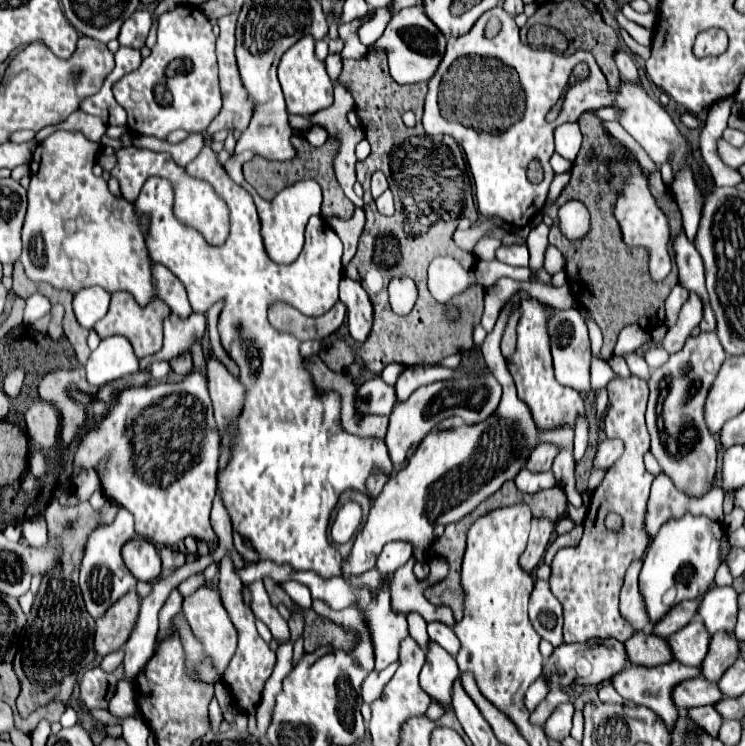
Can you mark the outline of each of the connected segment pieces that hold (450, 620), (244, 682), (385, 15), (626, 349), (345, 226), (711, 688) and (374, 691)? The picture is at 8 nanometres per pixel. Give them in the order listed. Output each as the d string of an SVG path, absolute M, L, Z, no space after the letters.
M414 556L408 560L408 564L404 564L398 572L394 572L392 580L390 582L390 590L392 590L392 606L396 606L398 612L418 612L422 614L422 618L426 622L444 622L448 626L454 624L454 616L452 616L452 610L446 608L446 606L434 606L430 604L426 598L424 598L424 590L426 590L426 584L420 582L416 576L414 576L413 567L416 563Z
M228 554L220 560L218 590L220 590L222 602L224 602L224 606L226 606L228 614L230 614L236 630L238 630L238 648L236 648L236 654L230 660L230 664L228 664L228 668L226 668L224 676L222 676L222 682L228 688L236 710L242 712L242 714L246 714L246 716L254 716L258 704L260 704L260 698L262 698L264 682L270 678L270 674L272 674L272 670L276 666L276 654L270 650L270 646L262 640L262 636L256 630L254 614L252 614L252 610L242 600L242 580L238 578L236 568L232 564L232 558Z
M378 10L376 16L374 16L374 20L368 22L368 24L364 24L364 26L358 30L360 42L362 42L364 46L370 46L370 42L378 40L380 34L384 32L384 28L386 28L386 22L388 22L390 18L392 18L392 16L390 16L388 10Z
M626 326L622 328L620 332L620 338L616 342L616 348L614 348L614 354L616 356L626 356L630 352L636 352L644 342L648 342L652 336L650 332L642 330L640 326Z
M356 208L356 210L354 210L354 216L352 216L350 220L338 220L338 218L334 216L334 220L328 220L328 222L330 222L332 230L338 234L338 238L340 238L342 244L344 244L344 260L342 260L342 264L346 266L346 264L352 260L352 256L356 254L358 232L362 230L362 226L360 226L360 212L358 212L358 208Z
M702 678L684 680L682 684L678 684L678 688L674 688L674 706L678 710L716 704L718 700L722 700L722 692L718 690L718 686Z
M398 662L390 664L390 666L388 666L386 670L382 670L380 674L372 672L372 674L364 680L364 684L362 684L362 696L364 696L364 702L366 702L366 704L370 704L374 698L378 698L378 696L382 694L384 686L390 682L390 678L394 676L396 668L398 668Z

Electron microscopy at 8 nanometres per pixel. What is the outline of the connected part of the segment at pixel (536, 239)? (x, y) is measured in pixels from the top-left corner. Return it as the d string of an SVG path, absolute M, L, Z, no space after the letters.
M544 222L538 228L530 230L526 246L528 246L530 254L529 268L532 271L537 271L542 268L542 254L544 254L546 246L548 246L548 226Z

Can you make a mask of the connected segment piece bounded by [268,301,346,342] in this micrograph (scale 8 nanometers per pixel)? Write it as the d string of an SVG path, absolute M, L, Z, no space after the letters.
M338 301L326 314L322 314L318 318L308 318L302 312L298 312L296 308L292 308L284 302L278 302L270 308L268 316L270 316L270 324L276 330L290 332L300 342L322 340L340 328L340 324L346 318L346 306Z

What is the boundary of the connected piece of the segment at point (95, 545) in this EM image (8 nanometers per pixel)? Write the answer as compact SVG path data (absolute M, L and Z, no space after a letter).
M120 508L112 524L102 524L94 528L94 532L86 540L84 558L80 564L80 590L86 610L90 612L92 618L100 618L106 612L106 608L110 608L120 596L136 588L136 580L130 574L130 570L126 570L120 556L120 548L132 536L134 536L134 518L130 516L130 512L126 512L126 508Z

